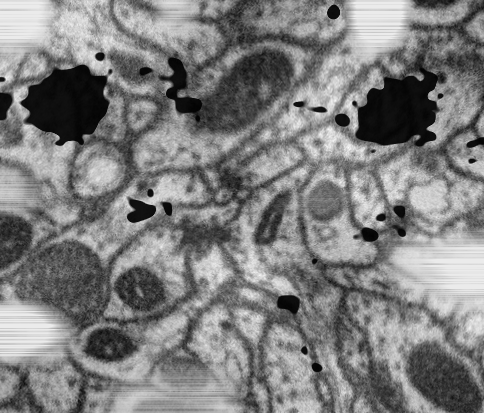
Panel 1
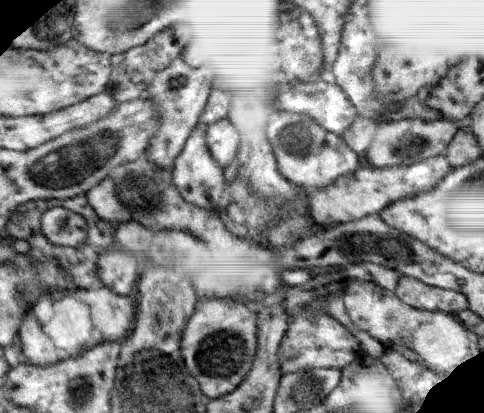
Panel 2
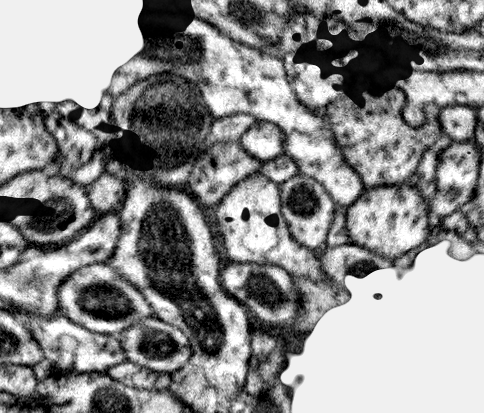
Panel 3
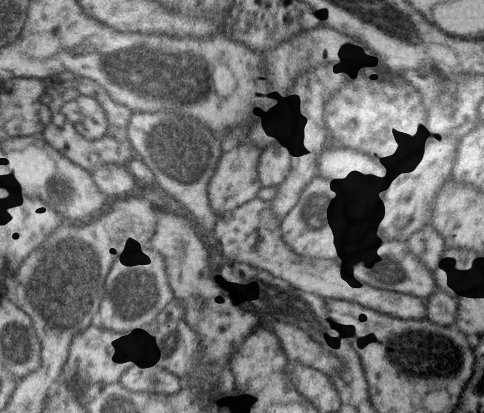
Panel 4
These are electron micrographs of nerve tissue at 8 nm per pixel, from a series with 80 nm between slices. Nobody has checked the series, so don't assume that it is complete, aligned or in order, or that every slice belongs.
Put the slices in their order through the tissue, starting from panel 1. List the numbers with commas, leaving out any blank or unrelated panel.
1, 2, 4, 3

